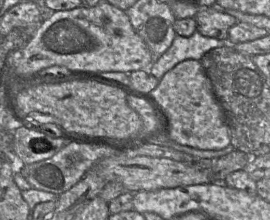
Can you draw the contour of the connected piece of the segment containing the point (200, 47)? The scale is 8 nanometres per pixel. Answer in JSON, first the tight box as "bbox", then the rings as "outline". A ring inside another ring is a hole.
{"bbox":[149,30,230,80],"outline":[[[197,30],[189,37],[176,34],[171,46],[161,56],[154,59],[149,67],[149,73],[160,80],[166,72],[178,63],[187,59],[201,60],[203,55],[211,49],[228,44],[230,44],[228,38],[220,40],[203,36]]]}

